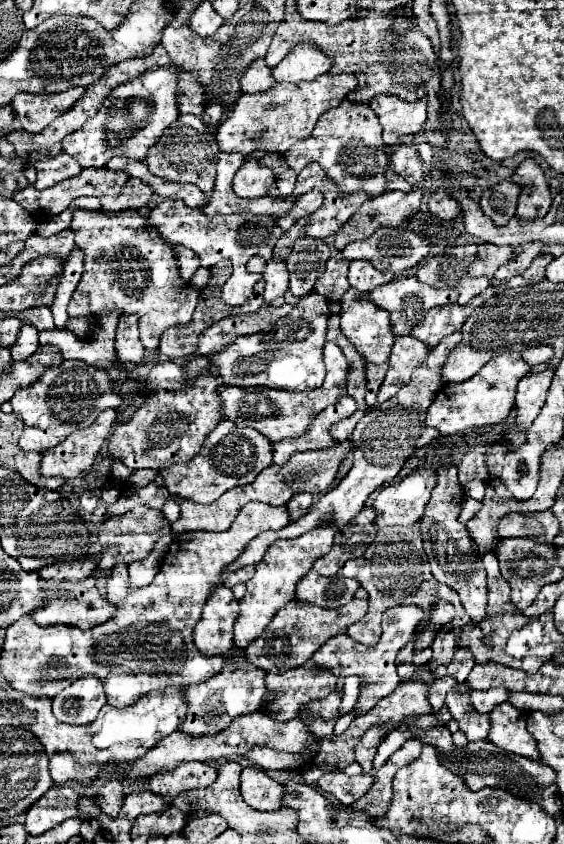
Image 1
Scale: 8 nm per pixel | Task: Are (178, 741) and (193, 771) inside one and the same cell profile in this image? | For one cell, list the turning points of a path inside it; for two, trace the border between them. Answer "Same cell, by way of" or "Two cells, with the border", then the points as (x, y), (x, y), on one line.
Two cells, with the border (142, 782), (146, 777), (152, 776), (152, 773), (168, 772), (172, 769), (175, 769), (176, 765), (179, 765), (181, 762), (199, 761), (212, 763)

